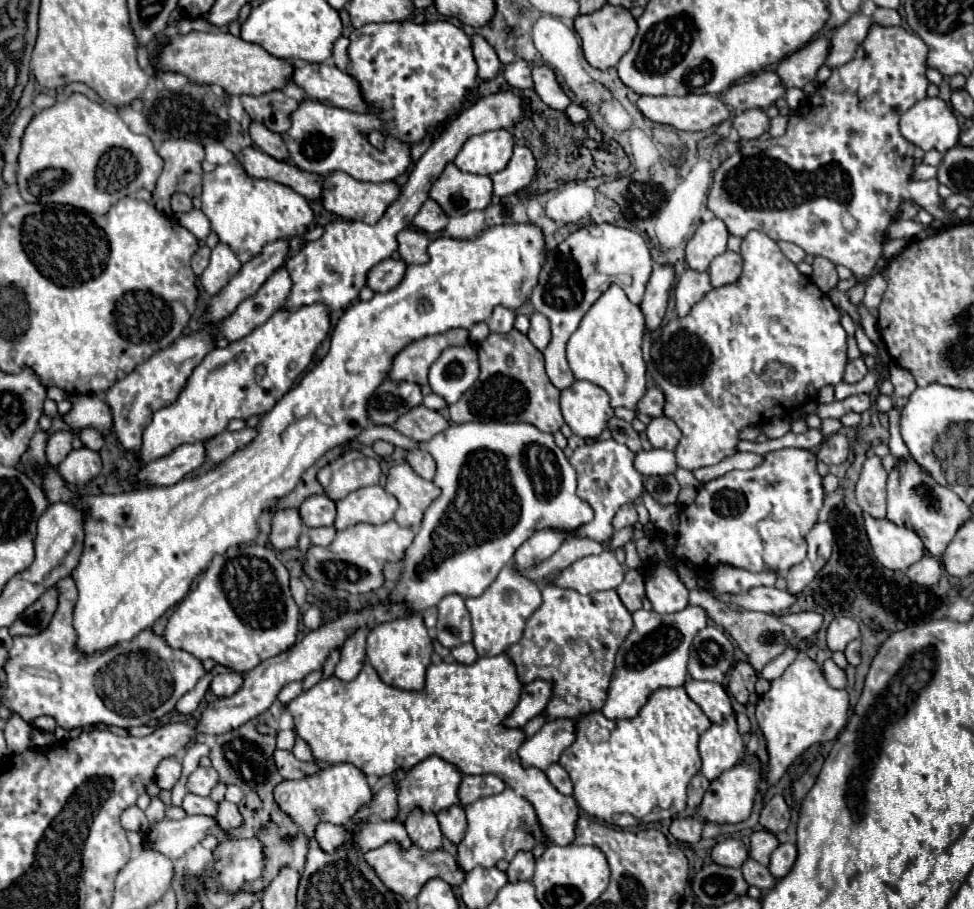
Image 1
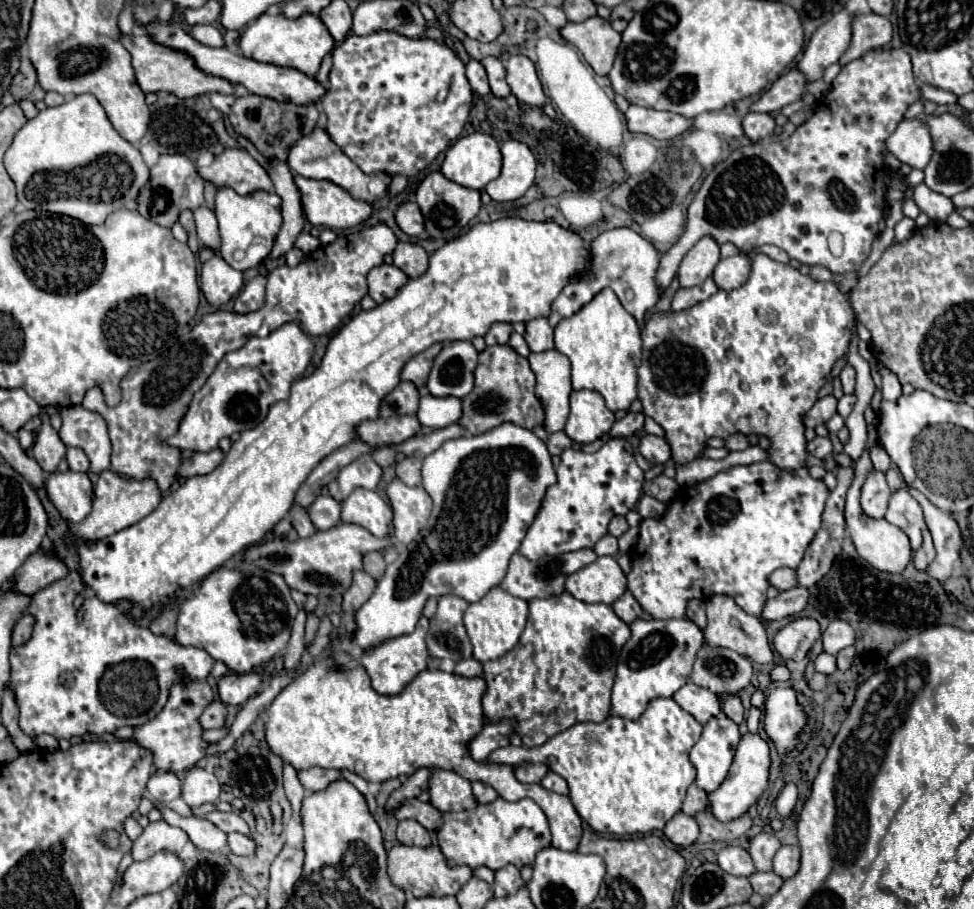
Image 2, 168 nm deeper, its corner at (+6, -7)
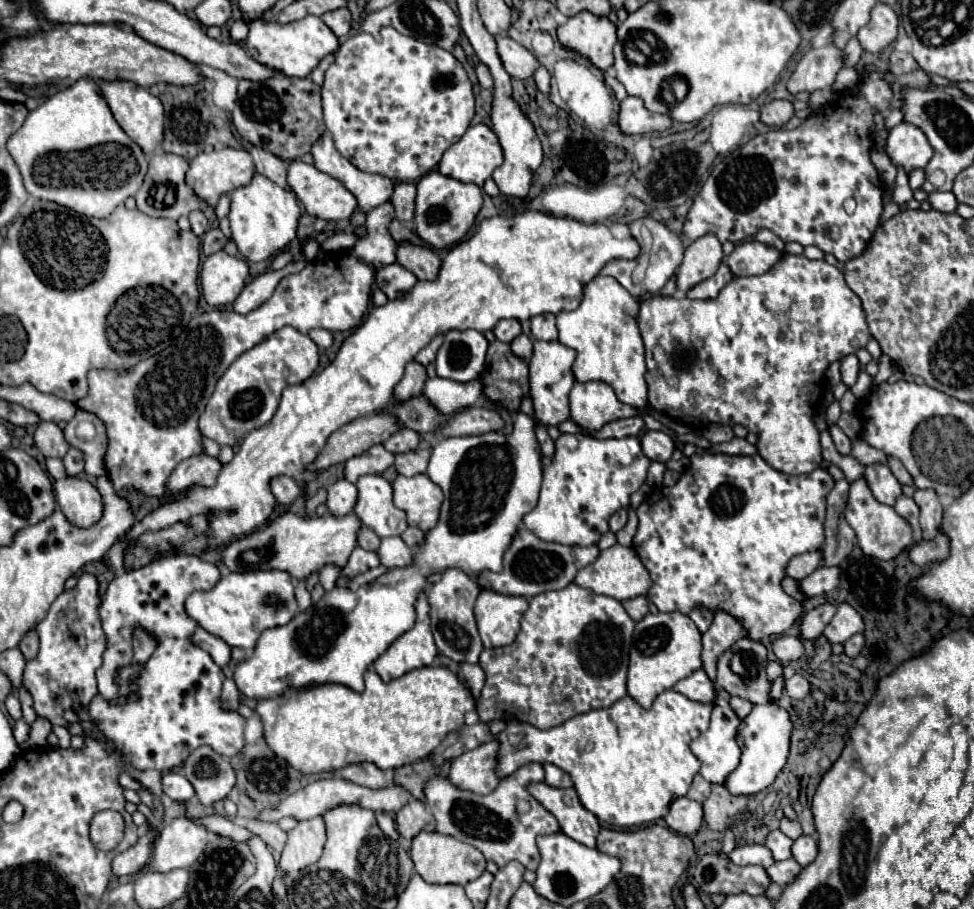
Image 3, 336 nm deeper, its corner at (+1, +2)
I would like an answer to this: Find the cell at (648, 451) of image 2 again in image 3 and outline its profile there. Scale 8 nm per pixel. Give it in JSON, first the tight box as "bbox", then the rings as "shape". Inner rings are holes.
{"bbox":[641,430,675,462],"shape":[[[647,430],[641,438],[641,446],[651,462],[667,462],[675,450],[673,438],[661,430]]]}

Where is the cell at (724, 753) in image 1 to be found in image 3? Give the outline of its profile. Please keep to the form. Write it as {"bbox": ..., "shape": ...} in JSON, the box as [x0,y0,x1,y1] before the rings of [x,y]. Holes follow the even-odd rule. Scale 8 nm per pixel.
{"bbox":[691,700,741,784],"shape":[[[717,700],[711,712],[711,724],[709,730],[703,732],[697,740],[691,742],[691,752],[701,760],[701,776],[711,782],[711,784],[723,784],[727,780],[727,776],[739,766],[739,758],[741,758],[741,750],[735,742],[737,736],[737,728],[739,728],[741,720],[735,716],[735,712],[731,710],[727,700]]]}

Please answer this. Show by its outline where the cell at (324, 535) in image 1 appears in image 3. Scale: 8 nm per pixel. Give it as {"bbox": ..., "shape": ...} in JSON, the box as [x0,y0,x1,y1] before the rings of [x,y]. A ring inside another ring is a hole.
{"bbox":[271,476,301,506],"shape":[[[279,476],[279,480],[275,480],[275,484],[271,484],[271,490],[275,492],[277,502],[283,506],[293,504],[301,496],[299,484],[295,484],[295,480],[287,480],[287,476]]]}

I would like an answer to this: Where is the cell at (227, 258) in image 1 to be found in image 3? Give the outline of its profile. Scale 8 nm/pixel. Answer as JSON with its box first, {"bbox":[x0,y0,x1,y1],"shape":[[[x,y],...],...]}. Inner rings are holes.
{"bbox":[201,250,249,306],"shape":[[[219,250],[205,258],[201,268],[201,286],[207,304],[227,306],[233,304],[245,286],[249,266],[239,256],[229,256]]]}

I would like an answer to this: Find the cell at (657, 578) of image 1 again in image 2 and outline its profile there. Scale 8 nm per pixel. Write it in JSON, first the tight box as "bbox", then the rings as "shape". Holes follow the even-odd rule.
{"bbox":[628,461,828,627],"shape":[[[770,461],[738,465],[694,487],[686,487],[672,499],[660,519],[642,519],[636,547],[630,551],[632,569],[628,573],[628,591],[654,619],[684,619],[690,599],[706,601],[712,595],[728,595],[742,611],[758,617],[762,625],[768,627],[768,621],[762,617],[766,591],[770,587],[768,577],[780,567],[800,565],[810,541],[820,529],[828,493],[824,481],[812,479],[806,467],[782,471]]]}

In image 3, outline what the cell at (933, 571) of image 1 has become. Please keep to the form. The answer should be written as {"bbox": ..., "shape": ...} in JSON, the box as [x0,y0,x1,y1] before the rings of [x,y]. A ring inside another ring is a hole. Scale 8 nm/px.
{"bbox":[915,490,943,540],"shape":[[[915,490],[915,502],[921,508],[921,528],[923,528],[923,540],[933,540],[941,530],[943,520],[943,506],[935,492],[931,490]]]}

